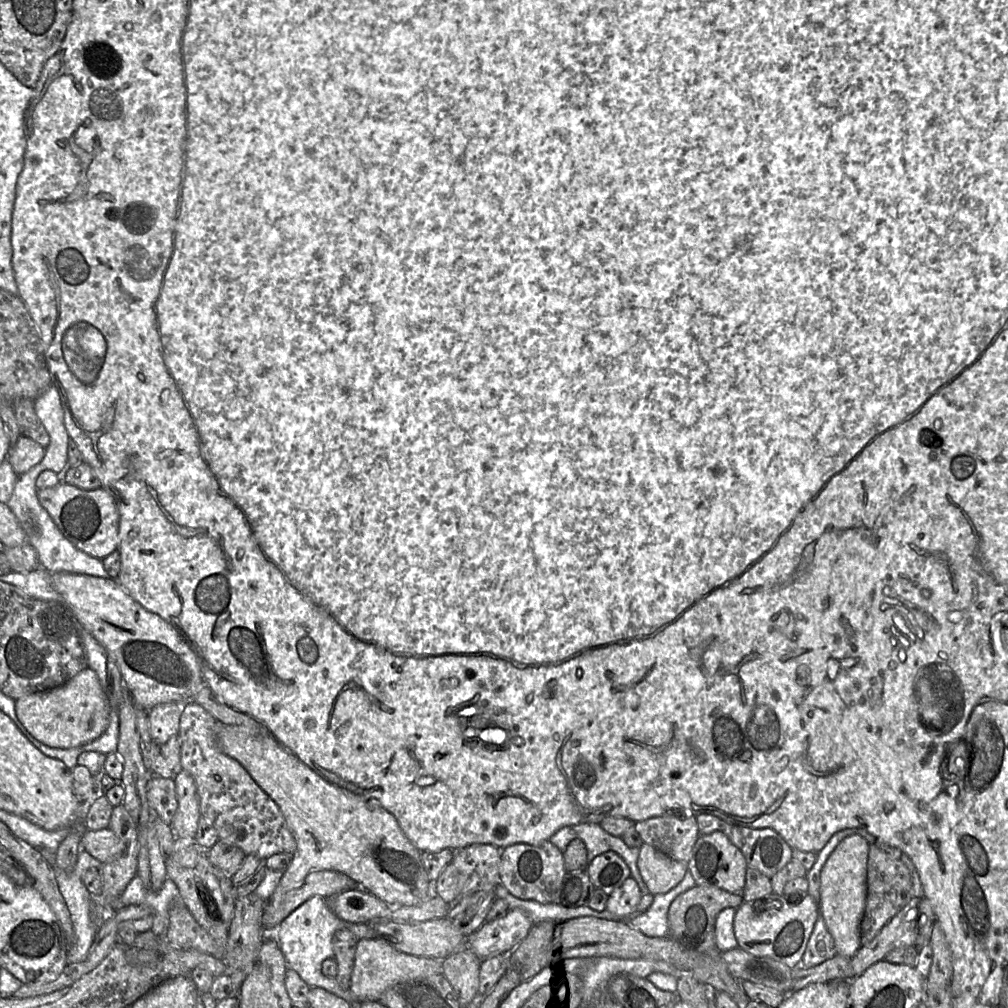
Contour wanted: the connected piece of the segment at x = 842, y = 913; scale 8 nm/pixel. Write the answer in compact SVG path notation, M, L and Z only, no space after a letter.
M857 834L844 838L826 860L820 873L819 911L833 937L837 955L852 958L861 944L861 922L866 908L869 844Z

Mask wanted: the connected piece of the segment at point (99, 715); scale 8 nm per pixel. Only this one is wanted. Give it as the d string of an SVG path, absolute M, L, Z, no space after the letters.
M88 667L63 685L20 697L15 708L19 721L36 740L62 749L81 747L100 737L109 724L112 709L96 672Z

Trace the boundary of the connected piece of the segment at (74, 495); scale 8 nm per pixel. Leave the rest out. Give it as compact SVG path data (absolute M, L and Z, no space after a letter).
M62 481L56 486L38 489L37 497L60 532L79 550L101 560L118 550L119 512L106 489L84 490Z

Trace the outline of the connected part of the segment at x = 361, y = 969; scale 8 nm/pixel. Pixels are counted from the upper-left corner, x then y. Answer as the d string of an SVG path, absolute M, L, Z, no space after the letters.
M379 937L358 940L350 990L358 1002L378 1001L391 986L442 973L442 960L417 957L395 949L388 941Z

